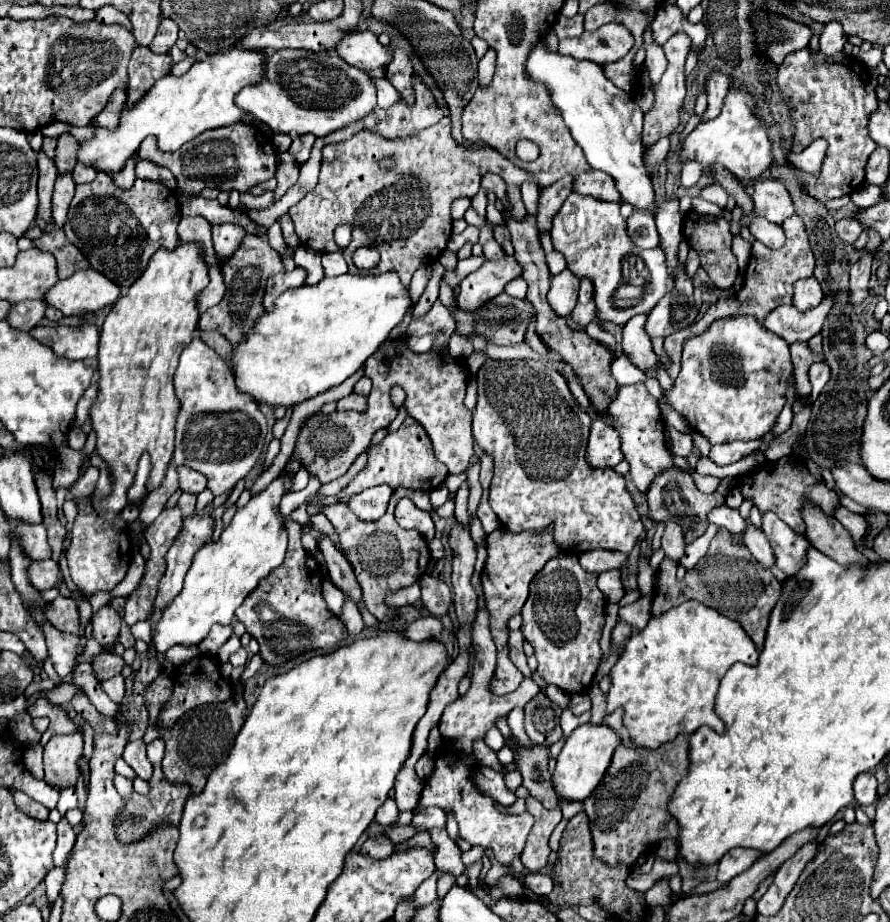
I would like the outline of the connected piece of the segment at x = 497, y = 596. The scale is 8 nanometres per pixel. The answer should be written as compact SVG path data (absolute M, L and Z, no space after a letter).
M548 526L544 532L506 532L504 528L494 530L488 536L488 558L481 573L481 585L483 588L484 601L490 612L490 630L492 638L498 648L498 662L496 672L490 682L490 692L494 694L508 694L520 686L524 680L522 672L512 664L508 658L508 620L518 614L528 598L530 582L540 572L540 568L560 554L558 544L552 538L552 526Z

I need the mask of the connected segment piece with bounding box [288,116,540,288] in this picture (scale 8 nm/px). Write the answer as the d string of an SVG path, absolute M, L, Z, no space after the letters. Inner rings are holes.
M444 116L442 122L406 136L406 138L396 138L388 140L378 134L372 134L368 130L360 130L356 136L352 136L346 142L340 144L328 144L322 148L322 168L320 168L320 180L312 192L308 192L296 206L290 208L288 216L292 218L296 226L296 234L300 242L320 254L324 252L336 252L336 242L334 242L334 228L340 222L348 222L354 226L352 242L344 250L344 258L348 262L348 272L350 274L384 274L384 272L396 272L400 276L400 282L408 288L412 274L424 266L432 264L438 260L438 256L446 250L446 242L452 234L452 218L450 218L450 206L456 198L474 198L480 180L486 172L496 172L498 176L504 178L506 184L522 186L524 180L532 178L536 186L540 188L538 180L534 174L528 170L522 170L514 166L506 156L496 152L490 146L464 146L458 144L452 134L450 134L450 118ZM392 156L394 158L394 168L380 168L378 158ZM358 246L376 246L380 250L380 266L372 270L360 270L352 262L352 252Z

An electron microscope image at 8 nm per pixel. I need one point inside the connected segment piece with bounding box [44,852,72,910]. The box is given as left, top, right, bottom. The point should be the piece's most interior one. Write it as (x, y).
(53, 881)

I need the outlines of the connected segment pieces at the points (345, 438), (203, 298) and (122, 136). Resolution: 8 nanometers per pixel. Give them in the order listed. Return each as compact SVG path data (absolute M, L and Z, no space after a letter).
M386 340L372 358L366 362L366 376L372 378L372 392L368 396L368 412L360 414L354 410L346 412L332 412L322 414L316 412L310 416L298 434L294 454L292 458L302 464L310 474L314 474L322 484L328 484L352 466L352 462L368 450L370 440L376 430L388 428L390 422L396 418L398 410L390 402L390 388L394 384L402 386L406 392L406 408L408 414L422 422L426 428L436 458L444 462L450 470L450 474L460 474L468 460L472 458L474 450L474 436L472 436L472 412L464 406L464 394L466 394L466 368L462 360L456 360L448 354L448 348L442 352L426 352L426 354L412 354L408 350L404 340Z
M210 266L210 284L200 290L200 294L196 296L196 302L198 302L198 312L202 314L204 310L208 310L210 306L216 306L216 302L220 302L220 298L224 296L224 280L220 278L220 268L218 266Z
M234 46L226 54L218 52L194 64L182 76L164 76L160 82L156 82L156 86L152 86L152 90L148 90L148 94L144 94L144 98L140 98L140 102L136 102L132 108L122 108L118 128L114 132L98 126L96 120L90 120L88 126L94 128L94 136L80 142L76 162L90 166L96 172L116 174L124 168L126 160L138 152L146 136L154 136L160 150L176 152L182 144L196 138L204 130L240 122L244 112L232 106L232 98L244 86L248 86L248 82L258 82L262 78L262 64L264 52L252 52Z

